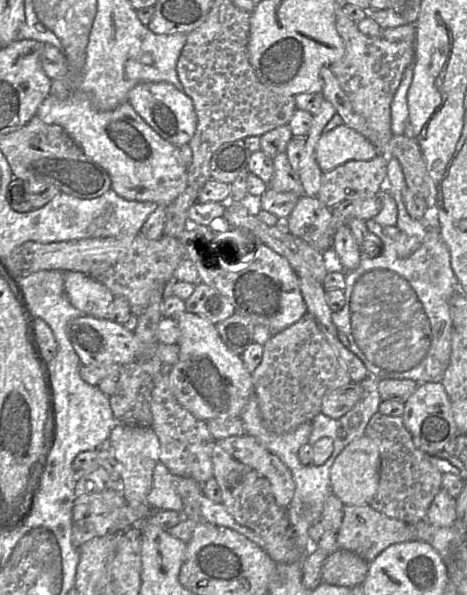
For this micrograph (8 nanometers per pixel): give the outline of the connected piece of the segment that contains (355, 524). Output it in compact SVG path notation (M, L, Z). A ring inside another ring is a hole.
M347 505L343 507L343 519L336 533L336 540L339 549L352 552L363 560L371 562L390 545L415 541L415 538L411 526L403 521L390 518L369 505Z

